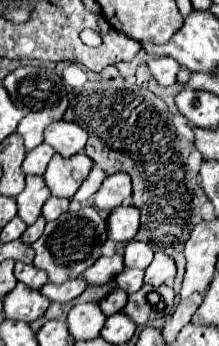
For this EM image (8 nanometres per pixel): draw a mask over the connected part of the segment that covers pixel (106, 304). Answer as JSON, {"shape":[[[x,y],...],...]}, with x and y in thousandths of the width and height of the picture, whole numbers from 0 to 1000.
{"shape":[[[521,835],[521,841],[511,841],[502,853],[484,853],[447,882],[457,882],[457,899],[466,899],[475,910],[521,910],[521,905],[557,899],[575,864],[584,864],[584,847],[575,847],[575,841]]]}

